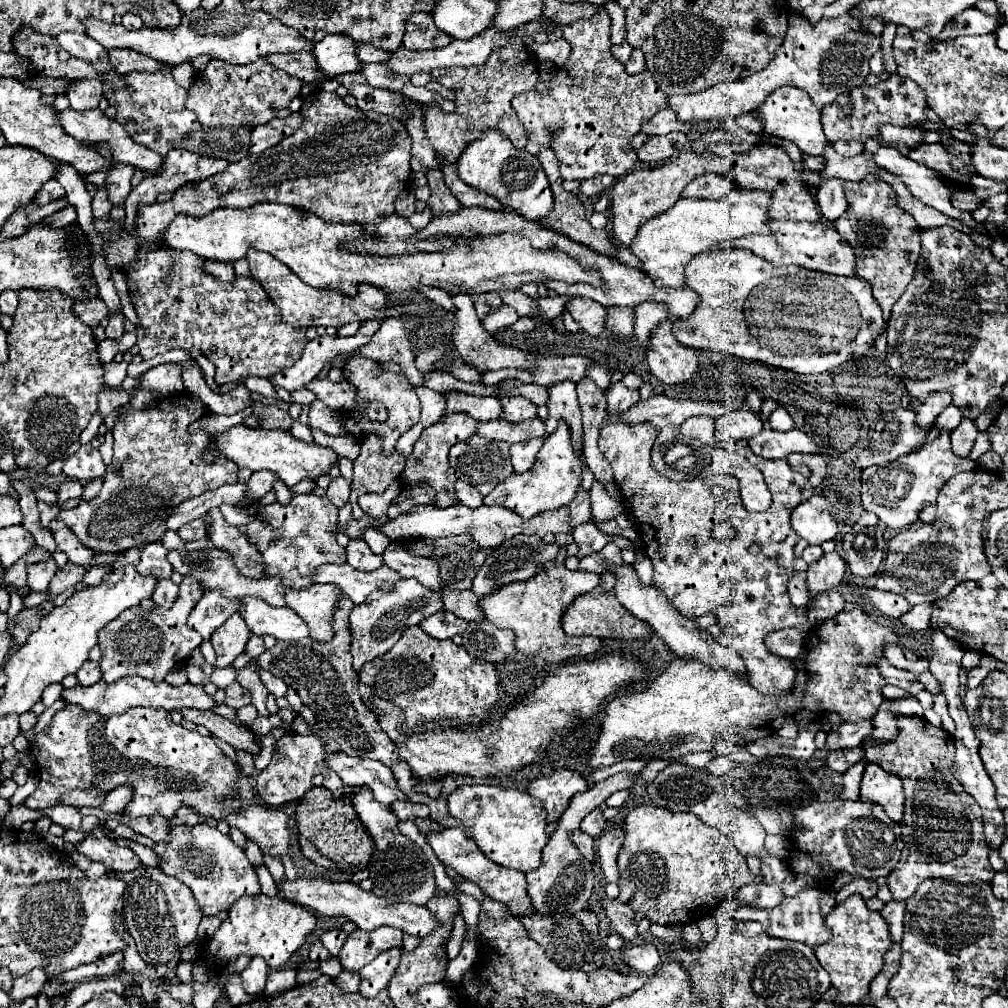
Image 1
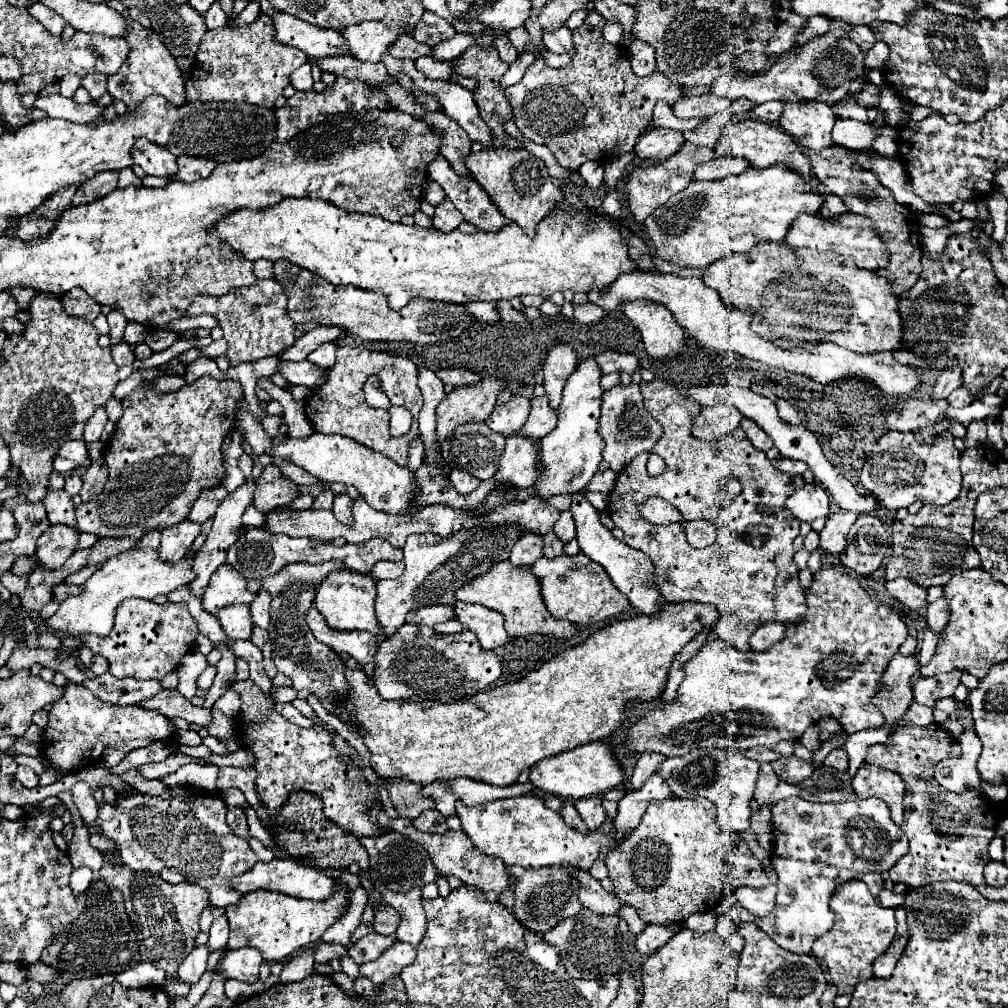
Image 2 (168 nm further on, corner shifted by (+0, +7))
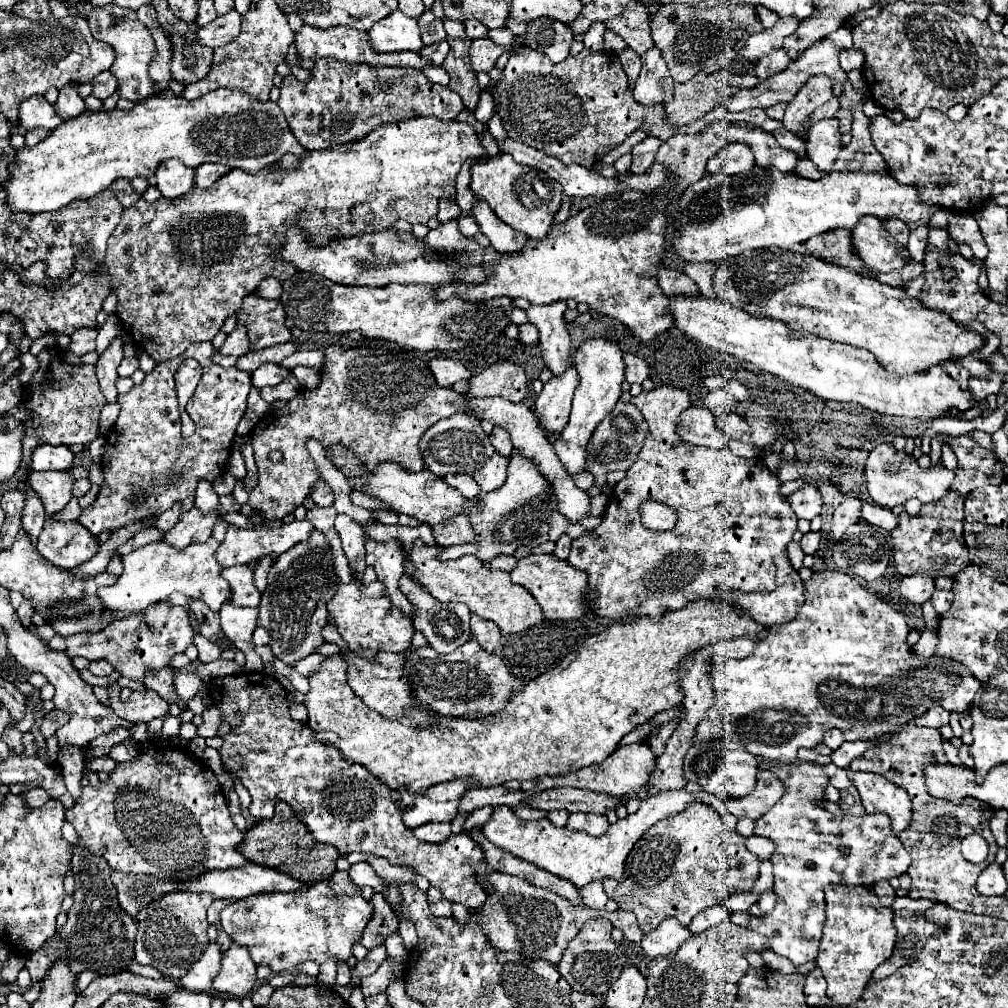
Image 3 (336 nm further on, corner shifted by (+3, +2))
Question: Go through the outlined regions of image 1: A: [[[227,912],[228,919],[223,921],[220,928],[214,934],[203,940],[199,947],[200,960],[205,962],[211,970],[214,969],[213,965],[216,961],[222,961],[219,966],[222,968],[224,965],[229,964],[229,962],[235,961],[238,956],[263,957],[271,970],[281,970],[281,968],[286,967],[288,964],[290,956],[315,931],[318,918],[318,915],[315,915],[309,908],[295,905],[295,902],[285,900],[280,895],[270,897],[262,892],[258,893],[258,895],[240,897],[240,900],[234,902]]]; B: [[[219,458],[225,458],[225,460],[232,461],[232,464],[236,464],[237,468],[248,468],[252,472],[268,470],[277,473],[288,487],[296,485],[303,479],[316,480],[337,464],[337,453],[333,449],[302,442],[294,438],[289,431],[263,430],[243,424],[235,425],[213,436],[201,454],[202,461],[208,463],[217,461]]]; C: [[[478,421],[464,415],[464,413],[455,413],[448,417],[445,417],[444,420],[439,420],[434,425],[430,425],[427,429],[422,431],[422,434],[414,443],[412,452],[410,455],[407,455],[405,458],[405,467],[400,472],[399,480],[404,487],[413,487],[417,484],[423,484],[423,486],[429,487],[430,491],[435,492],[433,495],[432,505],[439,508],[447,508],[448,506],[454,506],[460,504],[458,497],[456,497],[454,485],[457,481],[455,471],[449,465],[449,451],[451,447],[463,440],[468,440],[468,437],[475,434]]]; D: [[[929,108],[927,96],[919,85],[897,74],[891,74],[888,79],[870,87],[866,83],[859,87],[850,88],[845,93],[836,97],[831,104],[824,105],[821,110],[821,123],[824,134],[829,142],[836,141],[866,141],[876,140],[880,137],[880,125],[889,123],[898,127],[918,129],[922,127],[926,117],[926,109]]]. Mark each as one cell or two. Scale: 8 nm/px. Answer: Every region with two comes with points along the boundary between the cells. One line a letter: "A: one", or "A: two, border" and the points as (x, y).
A: one
B: one
C: one
D: one

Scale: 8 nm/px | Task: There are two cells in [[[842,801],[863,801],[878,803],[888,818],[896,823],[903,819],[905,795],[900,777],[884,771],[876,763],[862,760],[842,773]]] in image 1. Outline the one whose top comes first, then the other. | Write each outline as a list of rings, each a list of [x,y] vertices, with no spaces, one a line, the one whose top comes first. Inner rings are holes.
[[[865,760],[861,763],[850,767],[847,771],[842,773],[842,792],[840,792],[839,799],[842,801],[858,801],[860,799],[860,787],[865,768]]]
[[[865,762],[859,800],[878,803],[896,823],[903,819],[905,795],[902,781],[898,775],[884,771],[876,763]]]

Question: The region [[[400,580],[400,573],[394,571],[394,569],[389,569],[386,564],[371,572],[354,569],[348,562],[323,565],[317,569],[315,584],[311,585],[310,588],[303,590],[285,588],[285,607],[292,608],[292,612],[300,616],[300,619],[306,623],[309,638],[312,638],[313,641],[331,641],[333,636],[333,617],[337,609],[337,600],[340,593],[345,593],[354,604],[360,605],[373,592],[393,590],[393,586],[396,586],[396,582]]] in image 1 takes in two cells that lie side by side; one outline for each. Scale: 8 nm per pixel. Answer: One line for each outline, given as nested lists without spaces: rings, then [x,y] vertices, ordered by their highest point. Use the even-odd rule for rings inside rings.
[[[348,562],[342,564],[323,565],[317,569],[315,584],[331,583],[341,589],[352,602],[360,605],[373,592],[391,591],[396,582],[401,580],[400,573],[382,565],[371,572],[354,569]]]
[[[317,583],[303,590],[285,588],[285,607],[292,608],[292,612],[306,623],[313,641],[331,641],[340,593],[341,589],[331,583]]]

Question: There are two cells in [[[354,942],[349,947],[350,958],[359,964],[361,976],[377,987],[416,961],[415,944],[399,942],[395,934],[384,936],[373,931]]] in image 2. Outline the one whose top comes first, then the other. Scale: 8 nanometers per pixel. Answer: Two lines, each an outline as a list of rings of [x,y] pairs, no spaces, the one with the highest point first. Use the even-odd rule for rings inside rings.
[[[373,931],[354,941],[354,946],[349,947],[349,956],[356,964],[362,965],[379,958],[396,941],[395,934],[384,936]]]
[[[396,941],[376,960],[359,965],[359,971],[361,976],[379,987],[391,981],[394,976],[400,975],[404,968],[416,961],[416,957],[414,943]]]

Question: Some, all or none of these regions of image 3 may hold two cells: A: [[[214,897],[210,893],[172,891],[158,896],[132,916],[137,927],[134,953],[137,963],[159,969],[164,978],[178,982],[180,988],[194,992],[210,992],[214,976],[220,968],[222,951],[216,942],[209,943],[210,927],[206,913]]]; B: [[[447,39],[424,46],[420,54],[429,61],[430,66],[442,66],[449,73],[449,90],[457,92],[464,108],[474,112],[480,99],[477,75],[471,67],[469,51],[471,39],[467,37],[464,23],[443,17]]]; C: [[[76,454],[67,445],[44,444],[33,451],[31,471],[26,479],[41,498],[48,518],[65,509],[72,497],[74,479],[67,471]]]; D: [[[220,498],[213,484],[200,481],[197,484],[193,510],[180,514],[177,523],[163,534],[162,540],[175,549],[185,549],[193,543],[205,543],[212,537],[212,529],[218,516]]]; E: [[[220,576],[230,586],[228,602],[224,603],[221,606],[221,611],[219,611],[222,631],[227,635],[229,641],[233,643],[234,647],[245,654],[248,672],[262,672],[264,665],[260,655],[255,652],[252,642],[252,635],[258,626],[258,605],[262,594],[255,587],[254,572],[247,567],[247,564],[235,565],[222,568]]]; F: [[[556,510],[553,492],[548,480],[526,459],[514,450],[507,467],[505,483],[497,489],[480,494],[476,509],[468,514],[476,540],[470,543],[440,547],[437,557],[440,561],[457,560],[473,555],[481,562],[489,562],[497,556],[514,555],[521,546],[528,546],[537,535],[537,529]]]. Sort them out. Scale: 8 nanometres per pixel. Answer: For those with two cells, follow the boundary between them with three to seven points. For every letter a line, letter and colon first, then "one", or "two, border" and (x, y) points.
A: two, border (210, 943), (194, 962), (177, 981)
B: two, border (446, 39), (449, 47), (442, 65)
C: two, border (31, 470), (49, 470), (66, 471)
D: two, border (194, 505), (201, 513), (212, 510), (218, 512)
E: two, border (228, 602), (235, 606), (257, 608)
F: one

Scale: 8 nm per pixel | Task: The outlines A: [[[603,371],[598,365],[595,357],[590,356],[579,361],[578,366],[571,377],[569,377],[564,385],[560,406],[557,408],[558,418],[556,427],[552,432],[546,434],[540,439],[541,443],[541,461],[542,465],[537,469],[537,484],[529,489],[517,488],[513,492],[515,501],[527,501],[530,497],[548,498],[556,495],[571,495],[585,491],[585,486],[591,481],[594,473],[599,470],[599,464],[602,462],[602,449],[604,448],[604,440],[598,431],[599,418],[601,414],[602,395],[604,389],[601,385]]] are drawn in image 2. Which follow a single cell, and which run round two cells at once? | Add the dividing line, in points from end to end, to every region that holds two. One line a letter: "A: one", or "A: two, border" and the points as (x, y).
A: one

